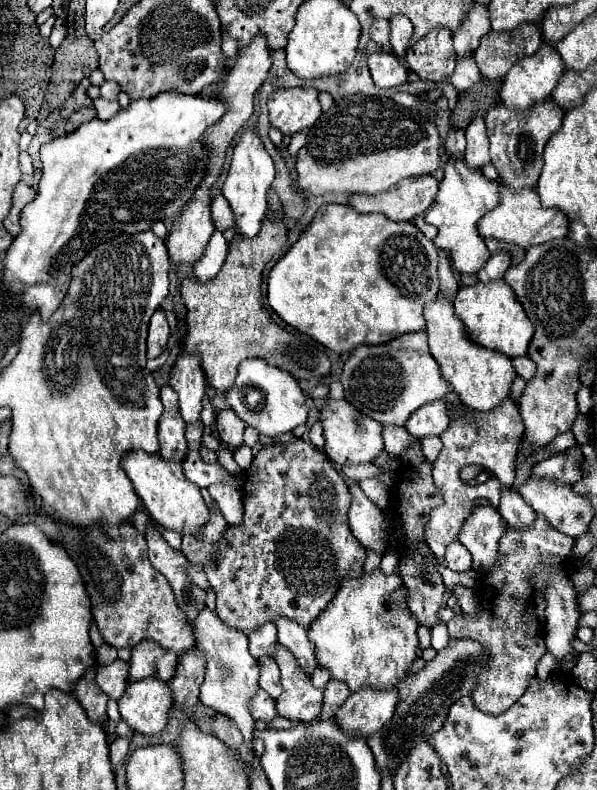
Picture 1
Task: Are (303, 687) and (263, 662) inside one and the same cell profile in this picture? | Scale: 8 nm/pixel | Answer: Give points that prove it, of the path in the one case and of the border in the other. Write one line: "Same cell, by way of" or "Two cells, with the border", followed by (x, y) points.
Two cells, with the border (271, 655), (272, 659), (276, 661), (278, 669), (280, 669), (281, 684), (283, 687), (282, 694), (276, 700)

